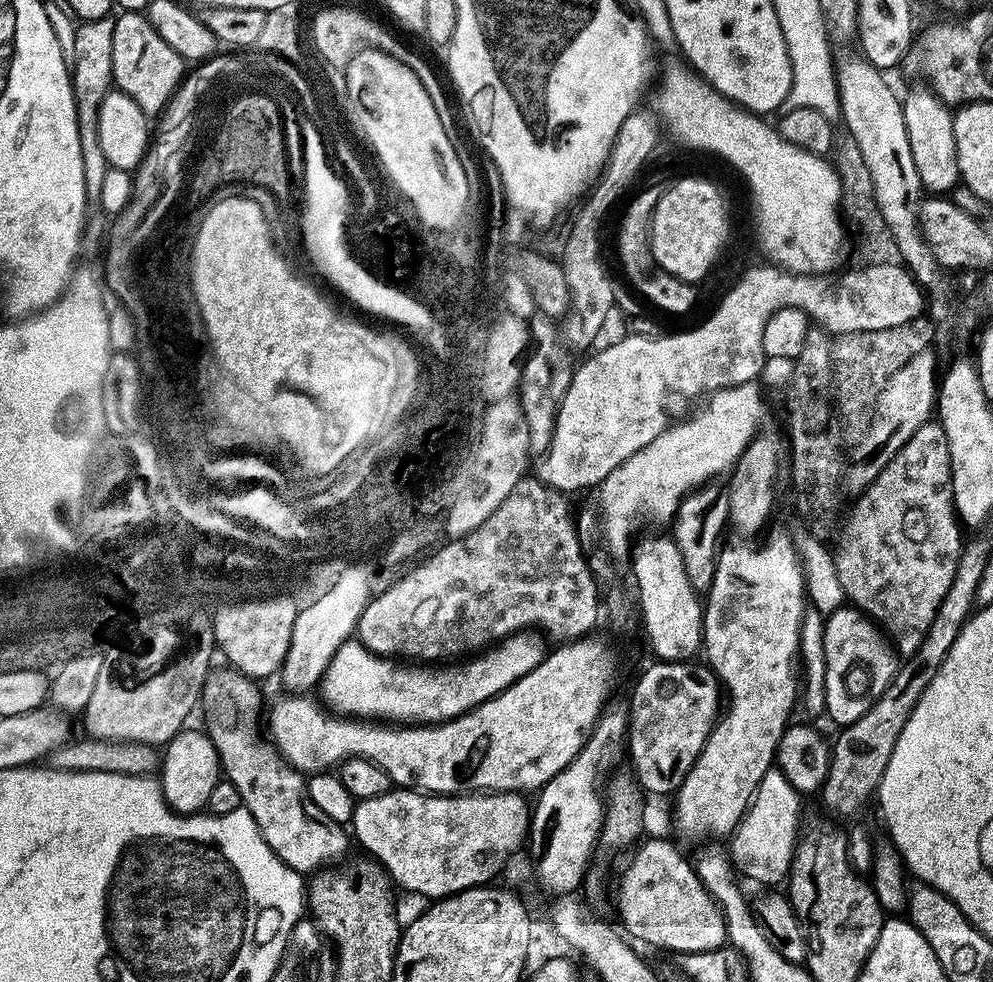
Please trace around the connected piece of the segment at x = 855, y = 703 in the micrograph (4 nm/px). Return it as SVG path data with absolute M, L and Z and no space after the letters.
M845 606L827 613L824 624L824 704L836 726L862 718L882 695L898 667L898 656L883 631L859 608Z

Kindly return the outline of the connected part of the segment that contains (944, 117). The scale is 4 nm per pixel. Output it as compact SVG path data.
M919 85L910 89L902 100L910 152L914 157L914 166L918 167L921 185L931 193L946 194L949 193L946 191L952 189L960 180L953 130L954 116L951 109L932 89Z

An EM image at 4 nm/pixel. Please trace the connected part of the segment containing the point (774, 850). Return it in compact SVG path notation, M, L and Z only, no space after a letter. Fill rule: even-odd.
M770 770L764 775L730 840L730 859L741 877L749 876L760 884L768 884L764 886L776 886L787 877L802 815L800 800L801 793L786 782L780 771Z

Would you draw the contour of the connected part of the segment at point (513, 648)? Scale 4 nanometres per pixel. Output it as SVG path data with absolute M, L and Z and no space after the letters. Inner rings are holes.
M526 630L508 636L499 644L465 659L461 668L409 666L404 662L393 662L373 655L359 639L349 638L334 653L319 682L319 699L333 713L344 718L391 722L396 726L443 724L498 695L515 680L537 668L546 652L540 649L539 642L532 636L535 635Z

